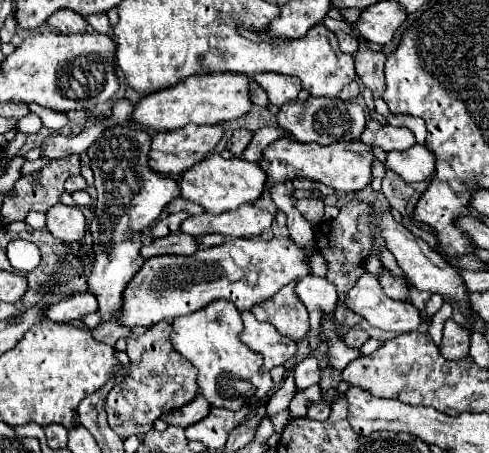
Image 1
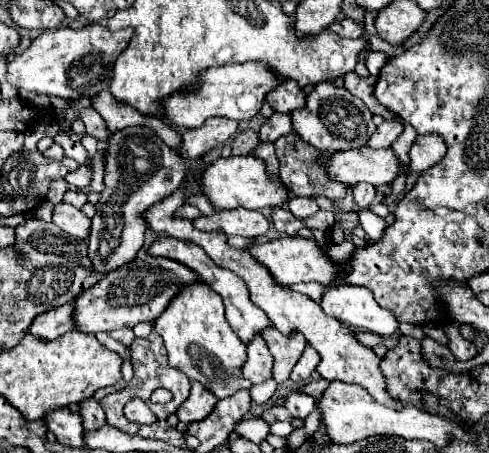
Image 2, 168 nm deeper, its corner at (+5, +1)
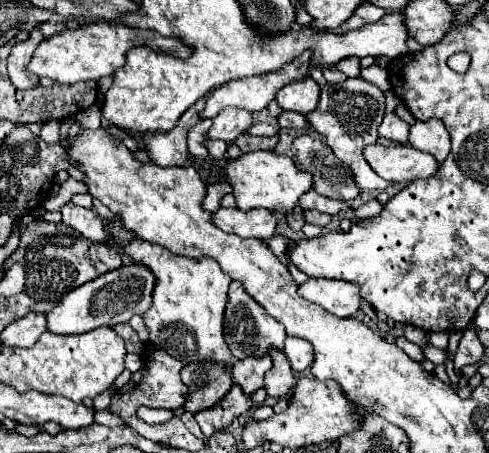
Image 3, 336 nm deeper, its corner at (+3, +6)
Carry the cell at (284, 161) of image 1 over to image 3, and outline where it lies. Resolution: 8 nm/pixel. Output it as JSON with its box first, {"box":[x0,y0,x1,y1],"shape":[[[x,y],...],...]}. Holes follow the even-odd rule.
{"box":[364,145,438,183],"shape":[[[368,145],[364,149],[368,165],[390,183],[410,183],[414,179],[432,177],[438,161],[430,153],[422,153],[410,145]]]}

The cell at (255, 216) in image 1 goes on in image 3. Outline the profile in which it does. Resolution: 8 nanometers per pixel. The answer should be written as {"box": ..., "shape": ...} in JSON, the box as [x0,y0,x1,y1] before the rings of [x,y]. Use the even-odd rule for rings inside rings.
{"box":[212,207,276,241],"shape":[[[220,207],[216,213],[212,213],[212,219],[214,225],[226,233],[236,233],[240,237],[256,237],[262,241],[270,239],[276,227],[276,219],[268,209],[240,211],[236,207]]]}

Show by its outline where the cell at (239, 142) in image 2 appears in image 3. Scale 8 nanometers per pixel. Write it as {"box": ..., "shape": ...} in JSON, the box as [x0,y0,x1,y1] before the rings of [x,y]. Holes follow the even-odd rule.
{"box":[234,133,278,153],"shape":[[[242,133],[242,137],[238,137],[234,141],[242,153],[250,153],[250,151],[258,151],[258,149],[274,149],[274,145],[278,143],[278,135],[276,137],[252,137],[250,133]]]}

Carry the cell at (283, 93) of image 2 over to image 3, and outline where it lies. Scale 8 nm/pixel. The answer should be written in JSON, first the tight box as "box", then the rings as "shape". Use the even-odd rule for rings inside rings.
{"box":[276,77,320,115],"shape":[[[304,77],[304,81],[292,81],[290,85],[282,87],[276,95],[276,101],[282,109],[306,115],[316,109],[318,95],[320,95],[318,83],[312,77]]]}

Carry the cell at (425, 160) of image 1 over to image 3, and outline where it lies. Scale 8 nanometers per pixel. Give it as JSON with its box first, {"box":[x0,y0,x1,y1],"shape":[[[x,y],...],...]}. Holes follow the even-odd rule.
{"box":[408,119,450,163],"shape":[[[440,119],[416,121],[410,127],[408,143],[418,151],[426,151],[426,153],[434,155],[440,163],[450,153],[450,133]]]}

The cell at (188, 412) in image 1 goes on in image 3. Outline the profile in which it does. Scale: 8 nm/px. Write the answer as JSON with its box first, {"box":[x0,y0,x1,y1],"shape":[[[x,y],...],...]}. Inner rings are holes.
{"box":[180,361,234,413],"shape":[[[194,361],[184,365],[180,375],[182,375],[182,381],[188,385],[188,399],[182,405],[182,409],[188,413],[210,409],[234,385],[232,375],[224,371],[222,365],[218,363]]]}

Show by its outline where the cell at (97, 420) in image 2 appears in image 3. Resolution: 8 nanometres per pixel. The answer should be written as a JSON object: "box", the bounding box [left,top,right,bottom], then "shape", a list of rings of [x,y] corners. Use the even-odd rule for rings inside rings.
{"box":[94,409,125,428],"shape":[[[109,409],[95,411],[94,421],[110,428],[125,426],[122,419],[117,415],[112,414]]]}

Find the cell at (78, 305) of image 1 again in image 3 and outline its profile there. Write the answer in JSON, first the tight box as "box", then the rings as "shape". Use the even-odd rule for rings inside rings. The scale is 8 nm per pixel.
{"box":[2,313,46,347],"shape":[[[30,313],[22,317],[22,321],[14,321],[2,331],[2,345],[4,347],[32,347],[44,331],[46,331],[46,315]]]}

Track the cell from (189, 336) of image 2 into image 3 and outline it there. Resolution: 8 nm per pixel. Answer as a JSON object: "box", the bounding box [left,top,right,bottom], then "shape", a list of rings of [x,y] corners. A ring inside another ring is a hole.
{"box":[124,239,234,371],"shape":[[[136,239],[124,247],[136,263],[144,263],[156,275],[156,287],[152,293],[152,305],[146,311],[144,323],[150,329],[152,345],[166,349],[172,357],[178,357],[184,365],[192,361],[212,361],[224,365],[226,371],[234,365],[234,355],[224,337],[224,309],[228,301],[230,277],[222,273],[218,263],[210,257],[202,261],[190,261],[188,257],[174,257],[160,245]]]}

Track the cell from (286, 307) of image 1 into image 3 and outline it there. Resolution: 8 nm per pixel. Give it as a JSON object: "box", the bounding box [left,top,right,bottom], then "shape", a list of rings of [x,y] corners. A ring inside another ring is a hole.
{"box":[264,349,296,397],"shape":[[[276,349],[272,353],[272,359],[274,367],[266,373],[264,389],[268,391],[270,397],[286,397],[296,385],[296,375],[290,369],[290,359],[286,357],[284,349]]]}

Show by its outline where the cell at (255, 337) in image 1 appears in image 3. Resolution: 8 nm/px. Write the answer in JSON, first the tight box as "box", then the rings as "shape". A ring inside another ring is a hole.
{"box":[232,357,272,393],"shape":[[[246,357],[234,363],[232,377],[234,383],[244,389],[244,393],[254,393],[256,389],[264,387],[264,373],[272,367],[272,357]]]}

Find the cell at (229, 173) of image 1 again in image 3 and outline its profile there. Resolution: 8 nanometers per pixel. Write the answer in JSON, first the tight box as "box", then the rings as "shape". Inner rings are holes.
{"box":[224,151,312,213],"shape":[[[250,151],[238,159],[228,159],[224,165],[224,179],[230,181],[236,207],[242,211],[264,207],[270,211],[288,213],[298,203],[300,195],[312,187],[310,173],[298,171],[290,157],[276,155],[274,151]]]}

